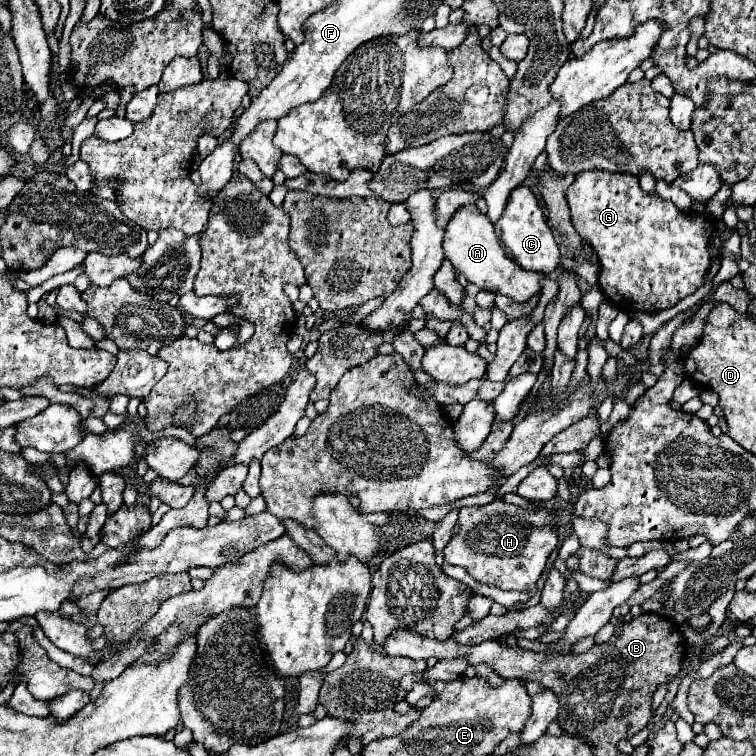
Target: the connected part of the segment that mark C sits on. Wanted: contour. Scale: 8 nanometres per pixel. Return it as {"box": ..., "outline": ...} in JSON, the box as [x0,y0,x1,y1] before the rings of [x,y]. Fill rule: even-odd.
{"box":[495,186,561,274],"outline":[[[517,186],[513,190],[503,216],[497,220],[495,226],[499,226],[499,230],[501,230],[501,242],[505,246],[507,256],[513,258],[521,268],[535,270],[541,274],[551,274],[557,270],[557,266],[561,262],[559,246],[555,242],[551,228],[547,226],[543,208],[539,206],[535,194],[527,186]]]}

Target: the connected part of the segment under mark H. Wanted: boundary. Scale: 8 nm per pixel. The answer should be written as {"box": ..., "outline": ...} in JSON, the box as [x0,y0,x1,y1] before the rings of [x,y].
{"box":[443,500,557,594],"outline":[[[495,500],[485,506],[461,508],[459,522],[461,532],[453,536],[443,548],[445,562],[463,566],[477,582],[485,582],[501,590],[535,594],[537,580],[545,570],[547,558],[557,548],[557,516],[553,516],[547,508],[533,512],[503,500]]]}

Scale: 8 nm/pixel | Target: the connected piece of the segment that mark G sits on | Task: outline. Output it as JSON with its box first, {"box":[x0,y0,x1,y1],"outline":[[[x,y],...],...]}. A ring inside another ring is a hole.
{"box":[567,172,717,312],"outline":[[[583,172],[567,190],[571,222],[581,238],[585,238],[599,256],[599,286],[609,304],[627,312],[659,312],[675,306],[685,296],[693,294],[703,282],[711,266],[709,242],[715,234],[717,220],[709,214],[683,212],[673,202],[647,194],[639,188],[639,180],[631,174],[613,172]]]}

